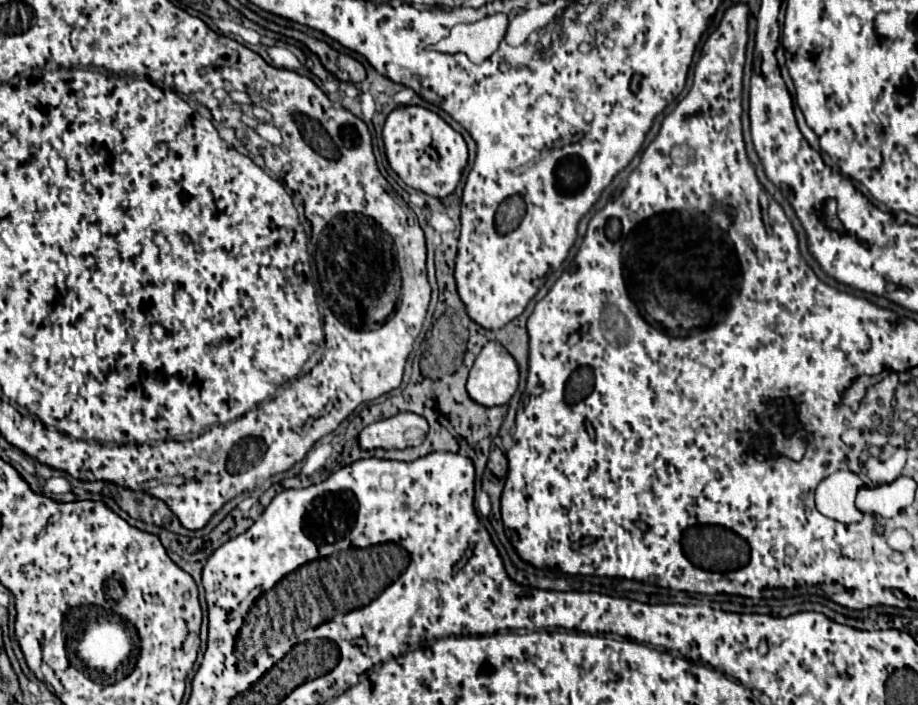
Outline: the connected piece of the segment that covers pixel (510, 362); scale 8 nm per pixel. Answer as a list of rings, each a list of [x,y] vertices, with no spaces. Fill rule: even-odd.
[[[488,341],[474,361],[468,377],[470,397],[484,405],[506,405],[518,389],[518,363],[516,359],[496,341]]]

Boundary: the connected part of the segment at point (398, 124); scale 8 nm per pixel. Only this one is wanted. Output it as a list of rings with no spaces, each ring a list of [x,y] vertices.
[[[418,105],[398,107],[388,115],[382,135],[384,147],[388,147],[388,163],[406,185],[432,197],[446,197],[456,189],[468,161],[468,149],[462,135],[442,117]]]

